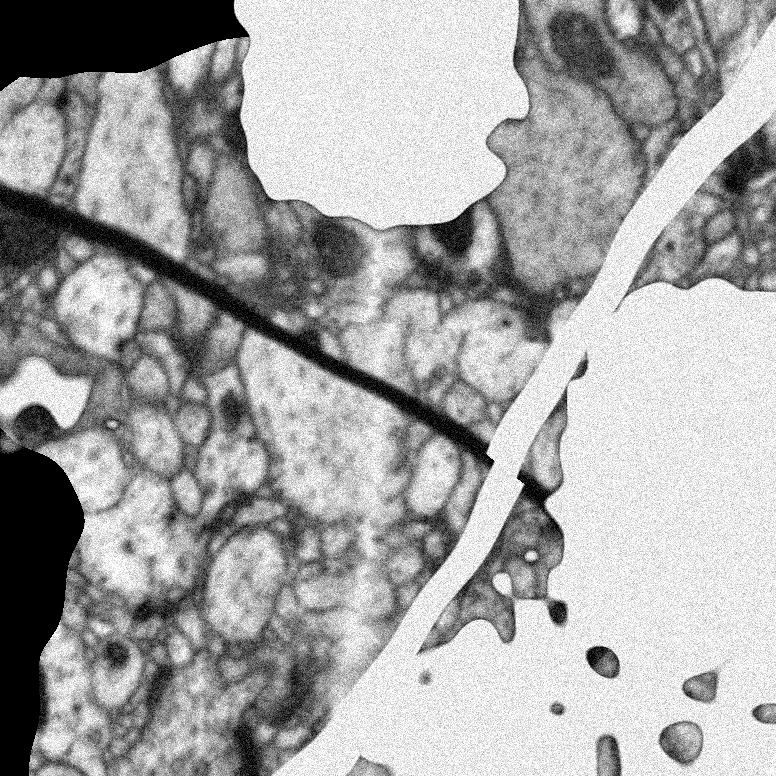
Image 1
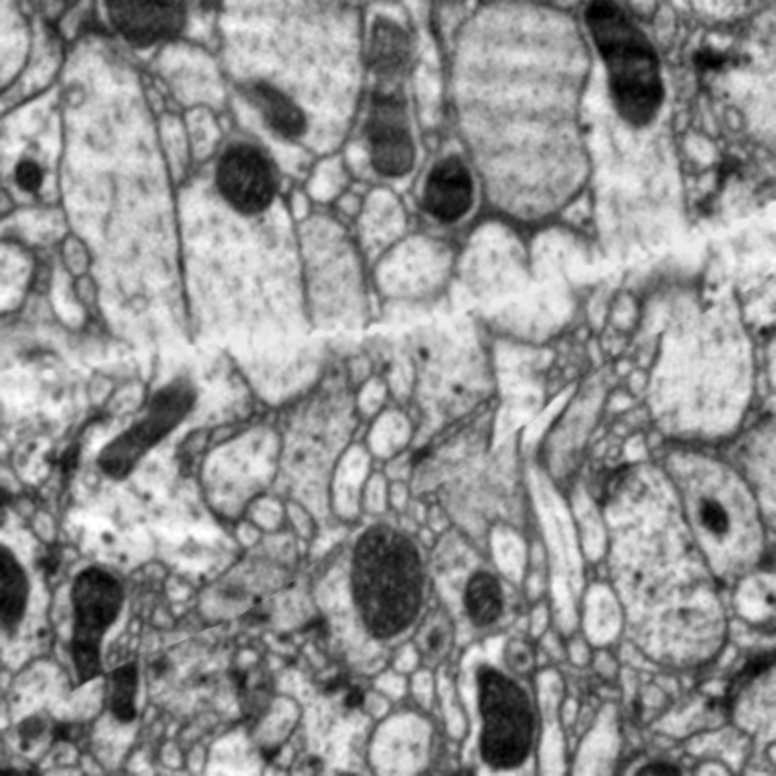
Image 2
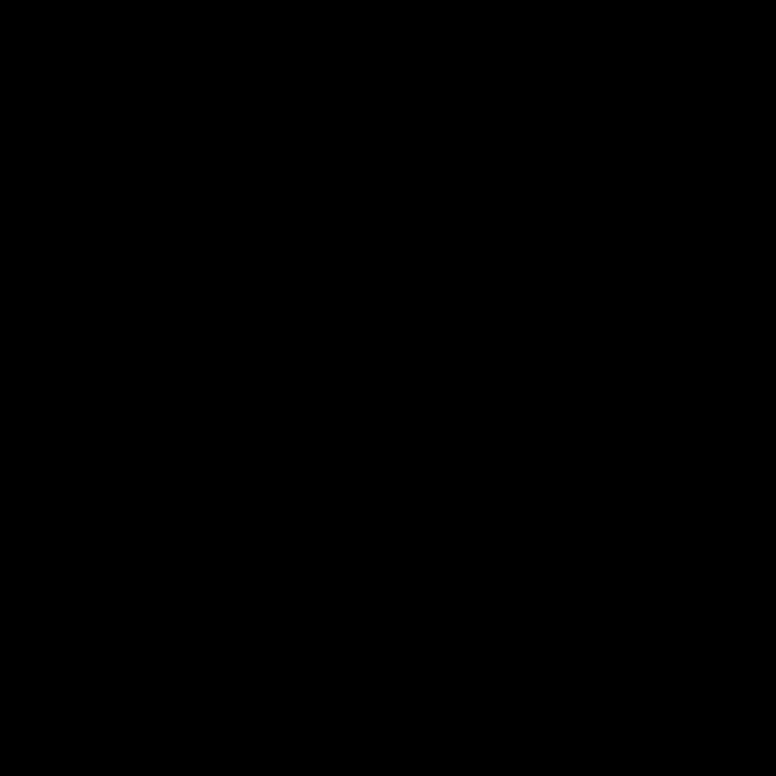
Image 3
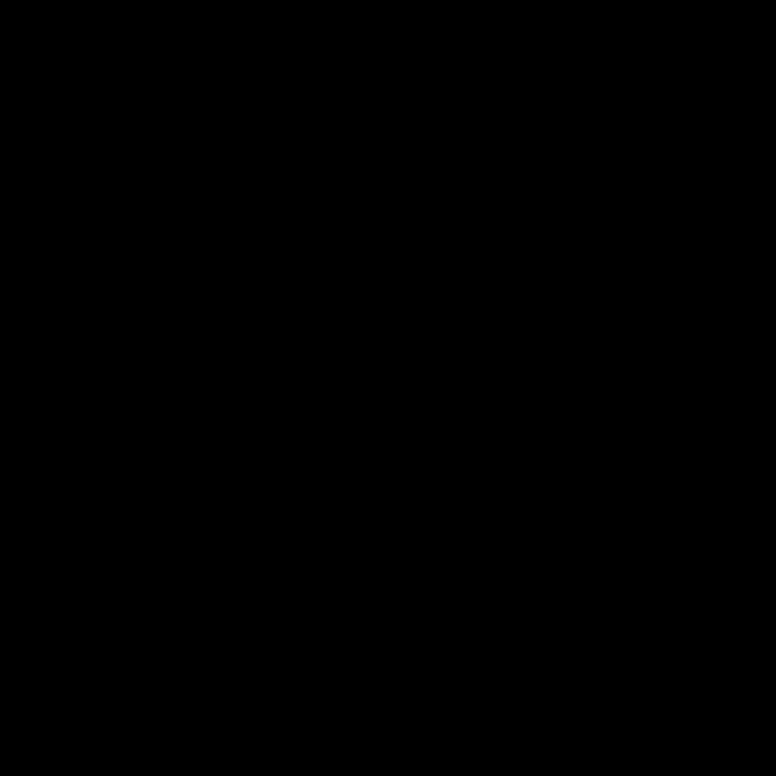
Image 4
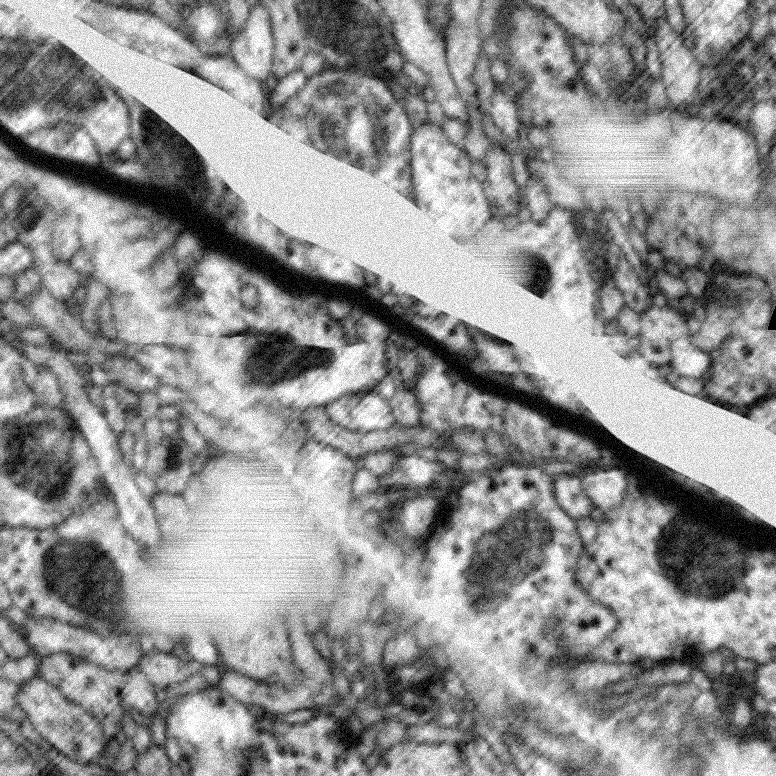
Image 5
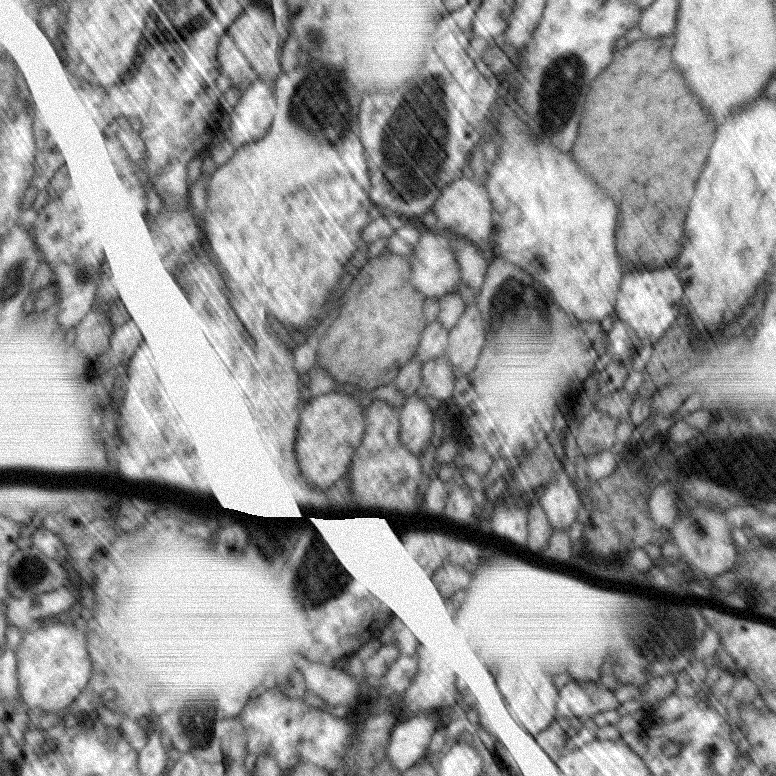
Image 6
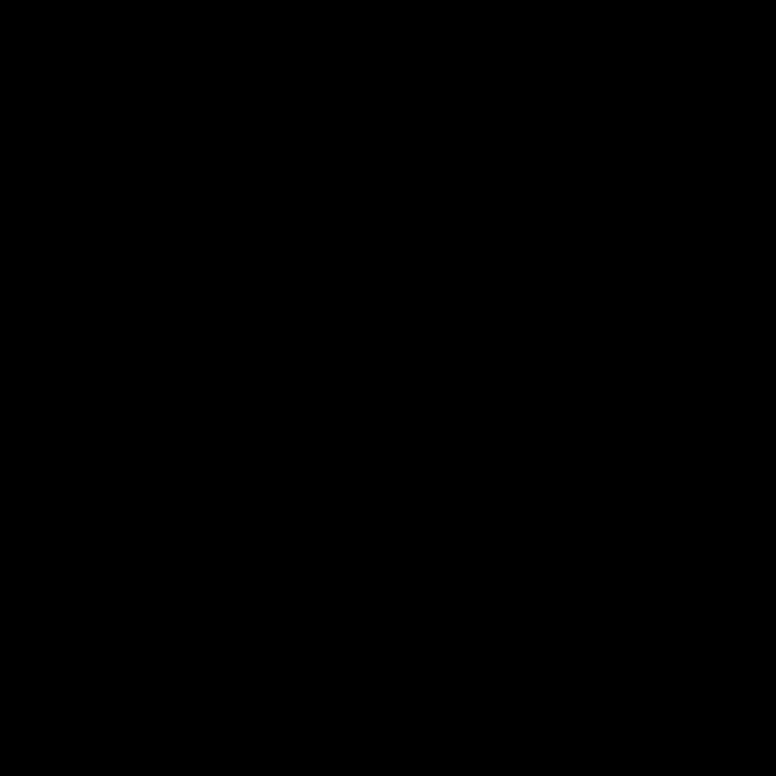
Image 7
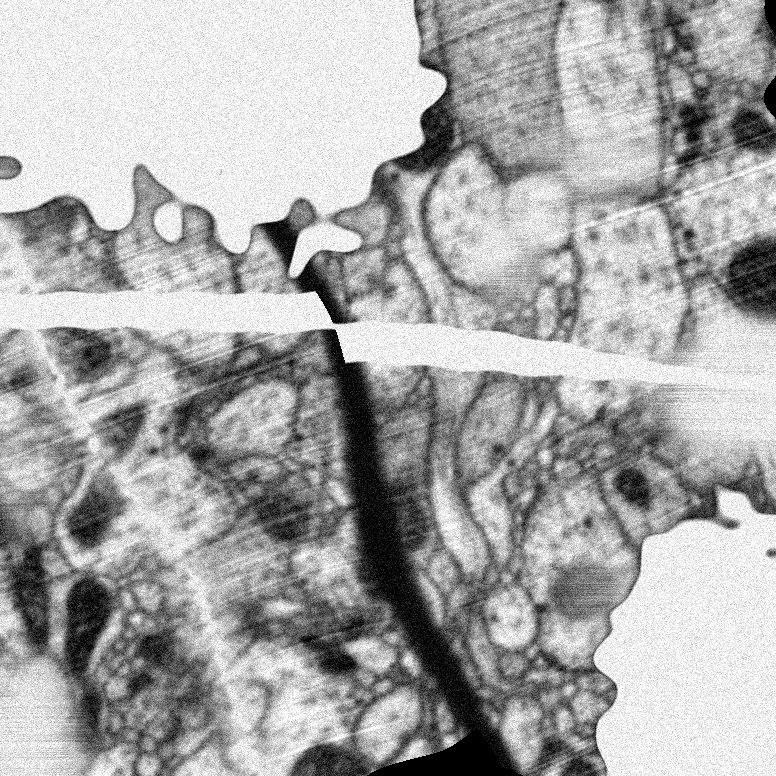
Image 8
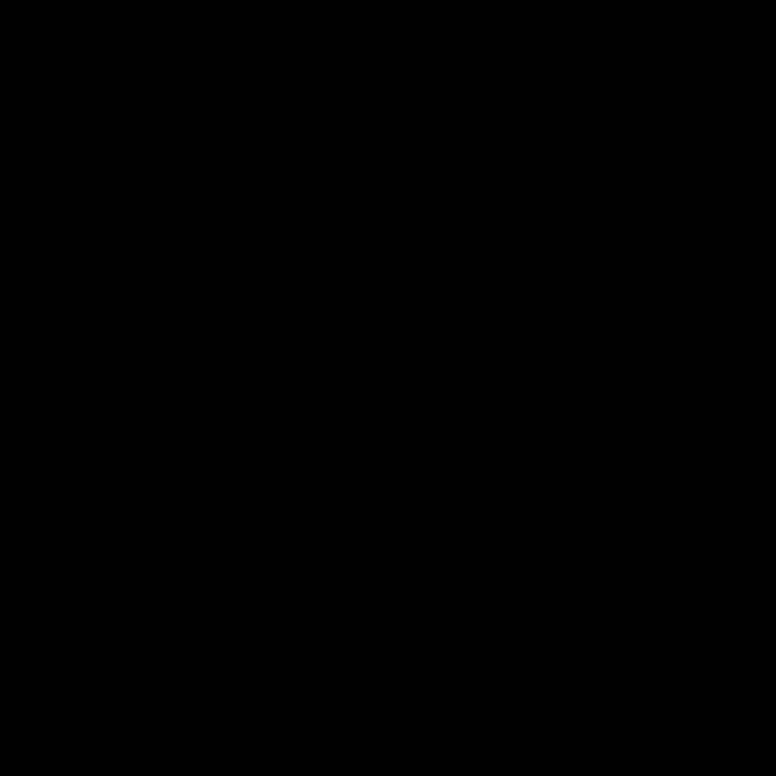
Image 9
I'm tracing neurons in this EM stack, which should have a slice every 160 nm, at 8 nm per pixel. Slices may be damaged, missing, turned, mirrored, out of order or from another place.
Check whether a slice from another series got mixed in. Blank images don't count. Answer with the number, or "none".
5

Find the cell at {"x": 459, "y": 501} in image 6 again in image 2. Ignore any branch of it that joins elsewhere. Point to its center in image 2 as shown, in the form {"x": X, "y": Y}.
{"x": 391, "y": 430}

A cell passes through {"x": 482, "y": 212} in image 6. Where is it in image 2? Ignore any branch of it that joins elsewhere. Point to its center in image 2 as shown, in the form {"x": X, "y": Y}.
{"x": 382, "y": 222}

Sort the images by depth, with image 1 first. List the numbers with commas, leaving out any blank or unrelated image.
1, 2, 8, 6

